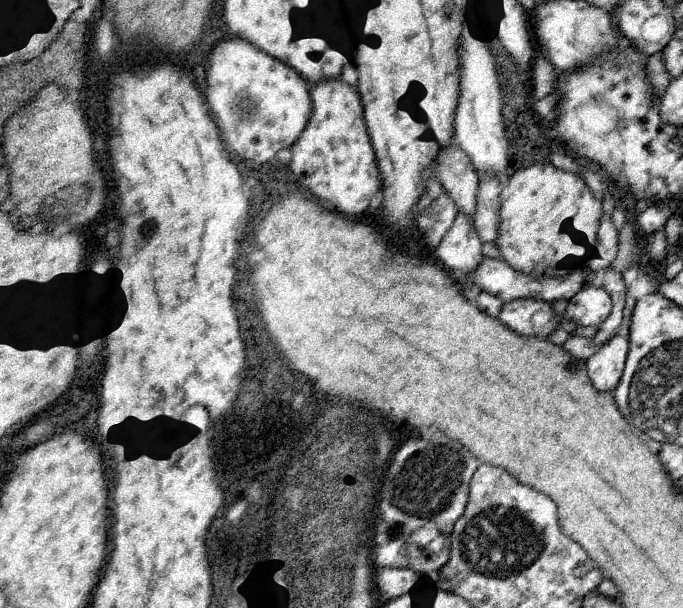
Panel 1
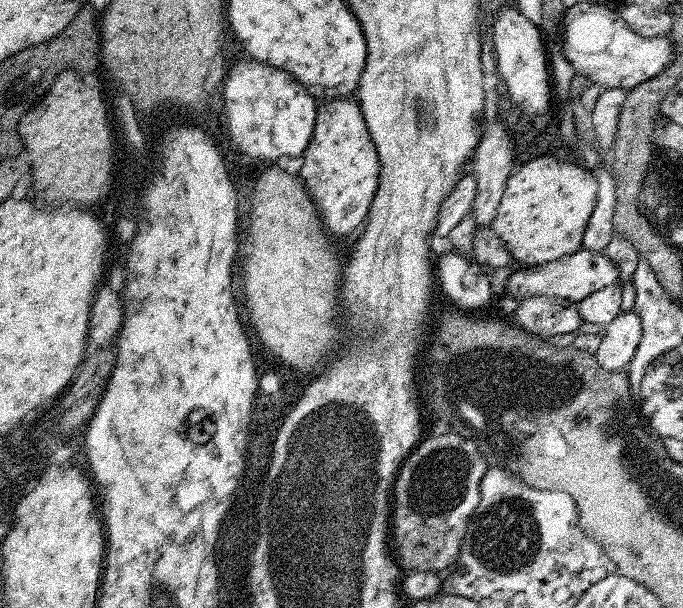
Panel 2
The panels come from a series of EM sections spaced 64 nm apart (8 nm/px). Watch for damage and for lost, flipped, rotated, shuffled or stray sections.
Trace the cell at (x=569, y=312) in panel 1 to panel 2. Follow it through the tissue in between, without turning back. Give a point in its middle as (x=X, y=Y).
(x=603, y=307)

